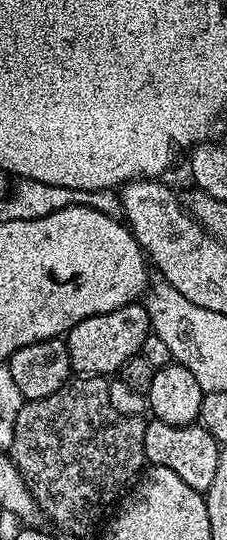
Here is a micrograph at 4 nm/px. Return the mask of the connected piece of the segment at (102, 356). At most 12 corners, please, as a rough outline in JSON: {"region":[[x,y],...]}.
{"region":[[142,303],[92,315],[64,340],[78,375],[114,375],[151,332]]}

